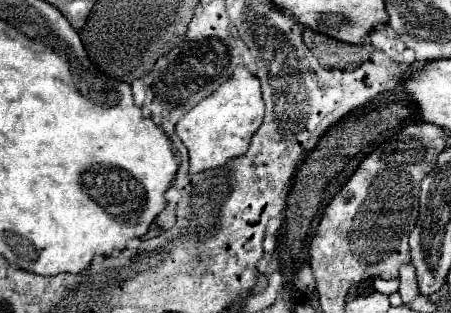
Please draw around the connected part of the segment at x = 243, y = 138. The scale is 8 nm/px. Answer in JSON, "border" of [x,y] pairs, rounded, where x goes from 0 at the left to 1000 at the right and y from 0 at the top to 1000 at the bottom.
{"border":[[[528,211],[479,294],[439,326],[390,396],[390,428],[399,435],[421,492],[421,556],[492,530],[501,511],[537,498],[550,479],[554,441],[576,409],[581,383],[585,319],[576,256],[545,211]]]}

